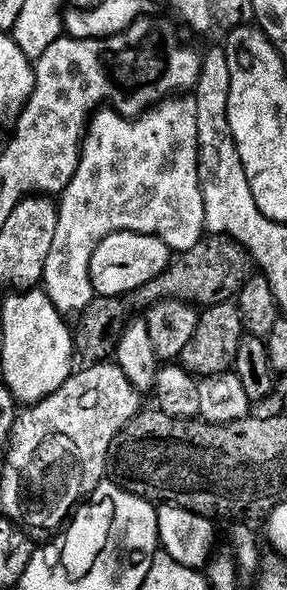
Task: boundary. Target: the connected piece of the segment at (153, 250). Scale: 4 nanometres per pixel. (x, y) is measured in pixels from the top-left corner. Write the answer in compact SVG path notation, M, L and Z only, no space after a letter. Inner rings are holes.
M112 233L104 237L93 251L89 261L89 278L98 298L132 295L151 279L164 273L171 264L171 251L158 237L142 233ZM126 293L126 294L125 294Z

